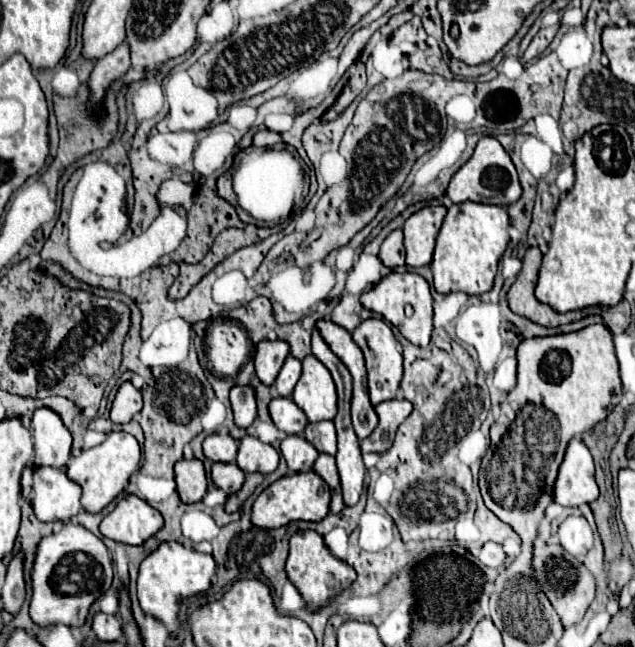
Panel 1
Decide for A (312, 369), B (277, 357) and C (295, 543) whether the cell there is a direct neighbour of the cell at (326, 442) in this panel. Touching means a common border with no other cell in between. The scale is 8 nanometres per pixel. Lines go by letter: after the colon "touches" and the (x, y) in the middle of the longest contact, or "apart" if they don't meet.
A: touches (320, 420)
B: apart
C: apart

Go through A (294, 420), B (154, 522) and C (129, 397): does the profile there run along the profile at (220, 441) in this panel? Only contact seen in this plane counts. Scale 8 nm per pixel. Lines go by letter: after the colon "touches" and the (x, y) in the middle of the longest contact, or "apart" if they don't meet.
A: apart
B: apart
C: apart

